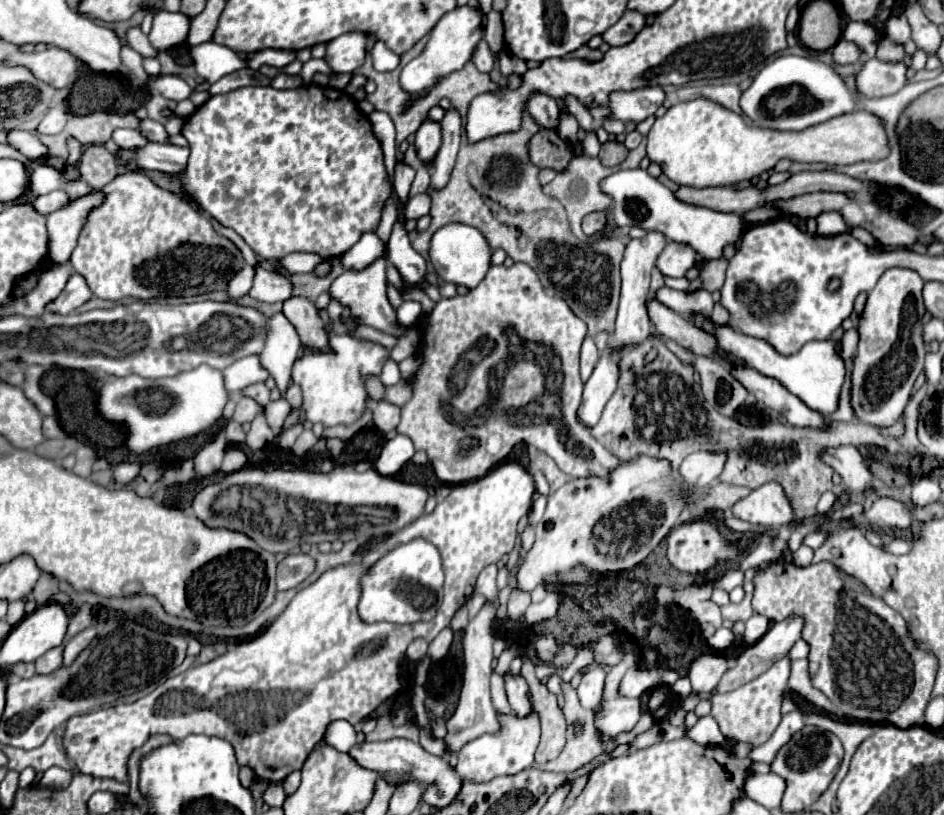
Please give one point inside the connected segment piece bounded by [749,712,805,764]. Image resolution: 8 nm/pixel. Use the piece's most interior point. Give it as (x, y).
(791, 722)

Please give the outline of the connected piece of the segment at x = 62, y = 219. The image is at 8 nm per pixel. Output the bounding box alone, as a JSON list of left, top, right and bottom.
[47,190,105,264]

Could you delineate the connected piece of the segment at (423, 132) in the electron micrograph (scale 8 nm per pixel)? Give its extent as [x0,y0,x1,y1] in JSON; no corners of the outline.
[415,120,441,164]

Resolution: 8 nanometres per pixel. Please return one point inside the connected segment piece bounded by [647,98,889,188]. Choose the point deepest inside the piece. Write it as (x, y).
(699, 143)

